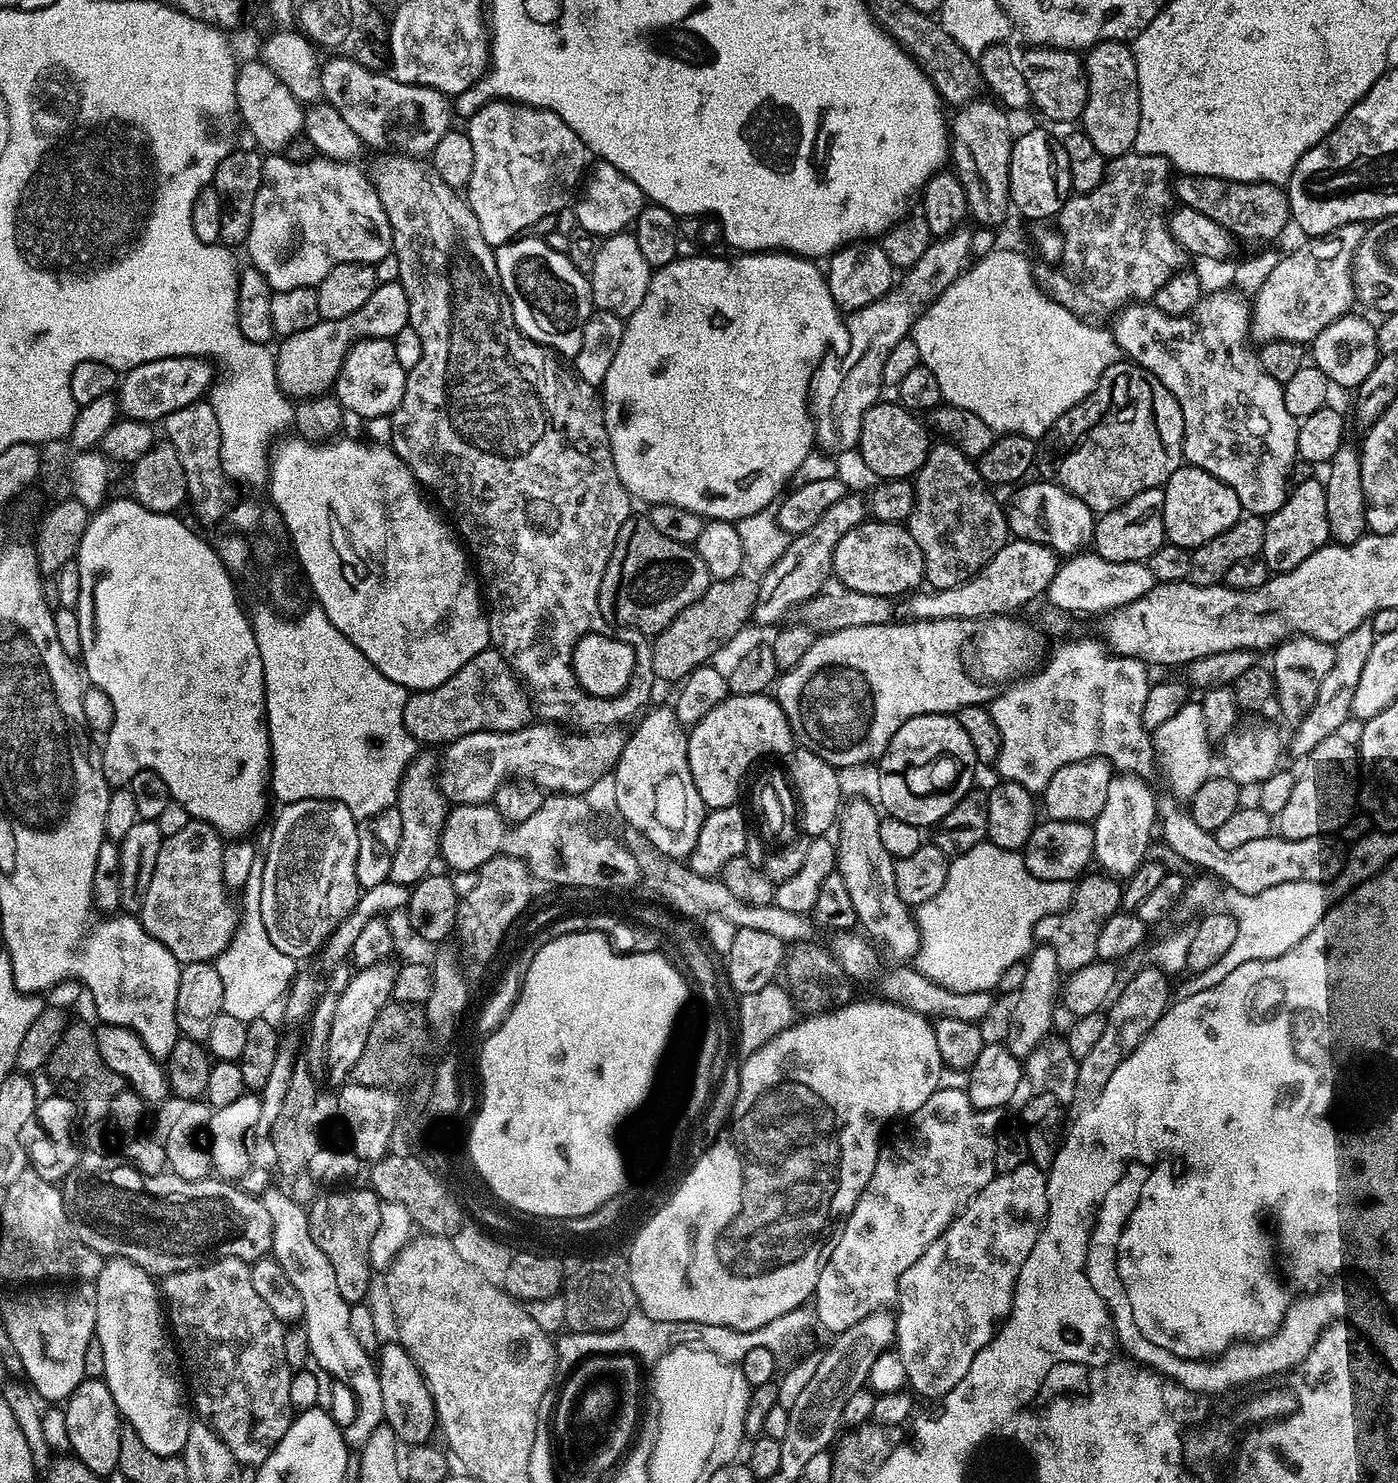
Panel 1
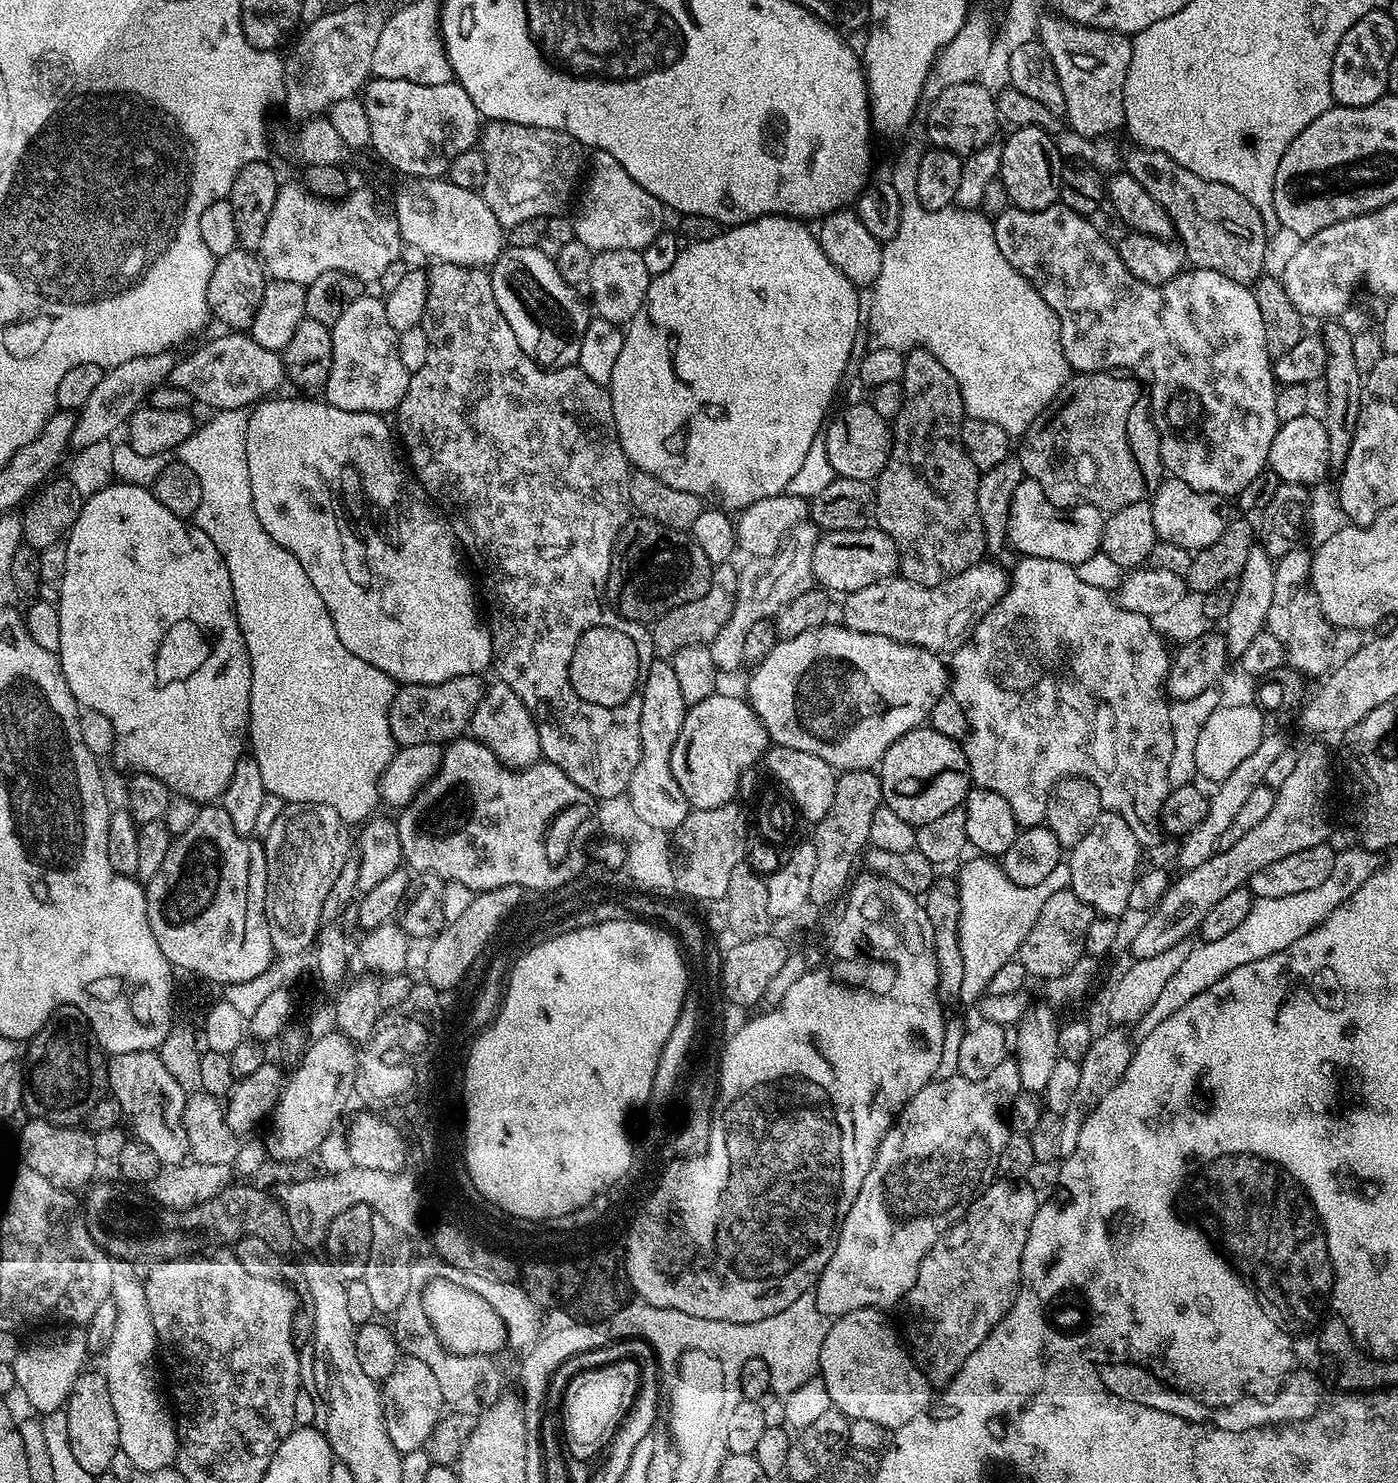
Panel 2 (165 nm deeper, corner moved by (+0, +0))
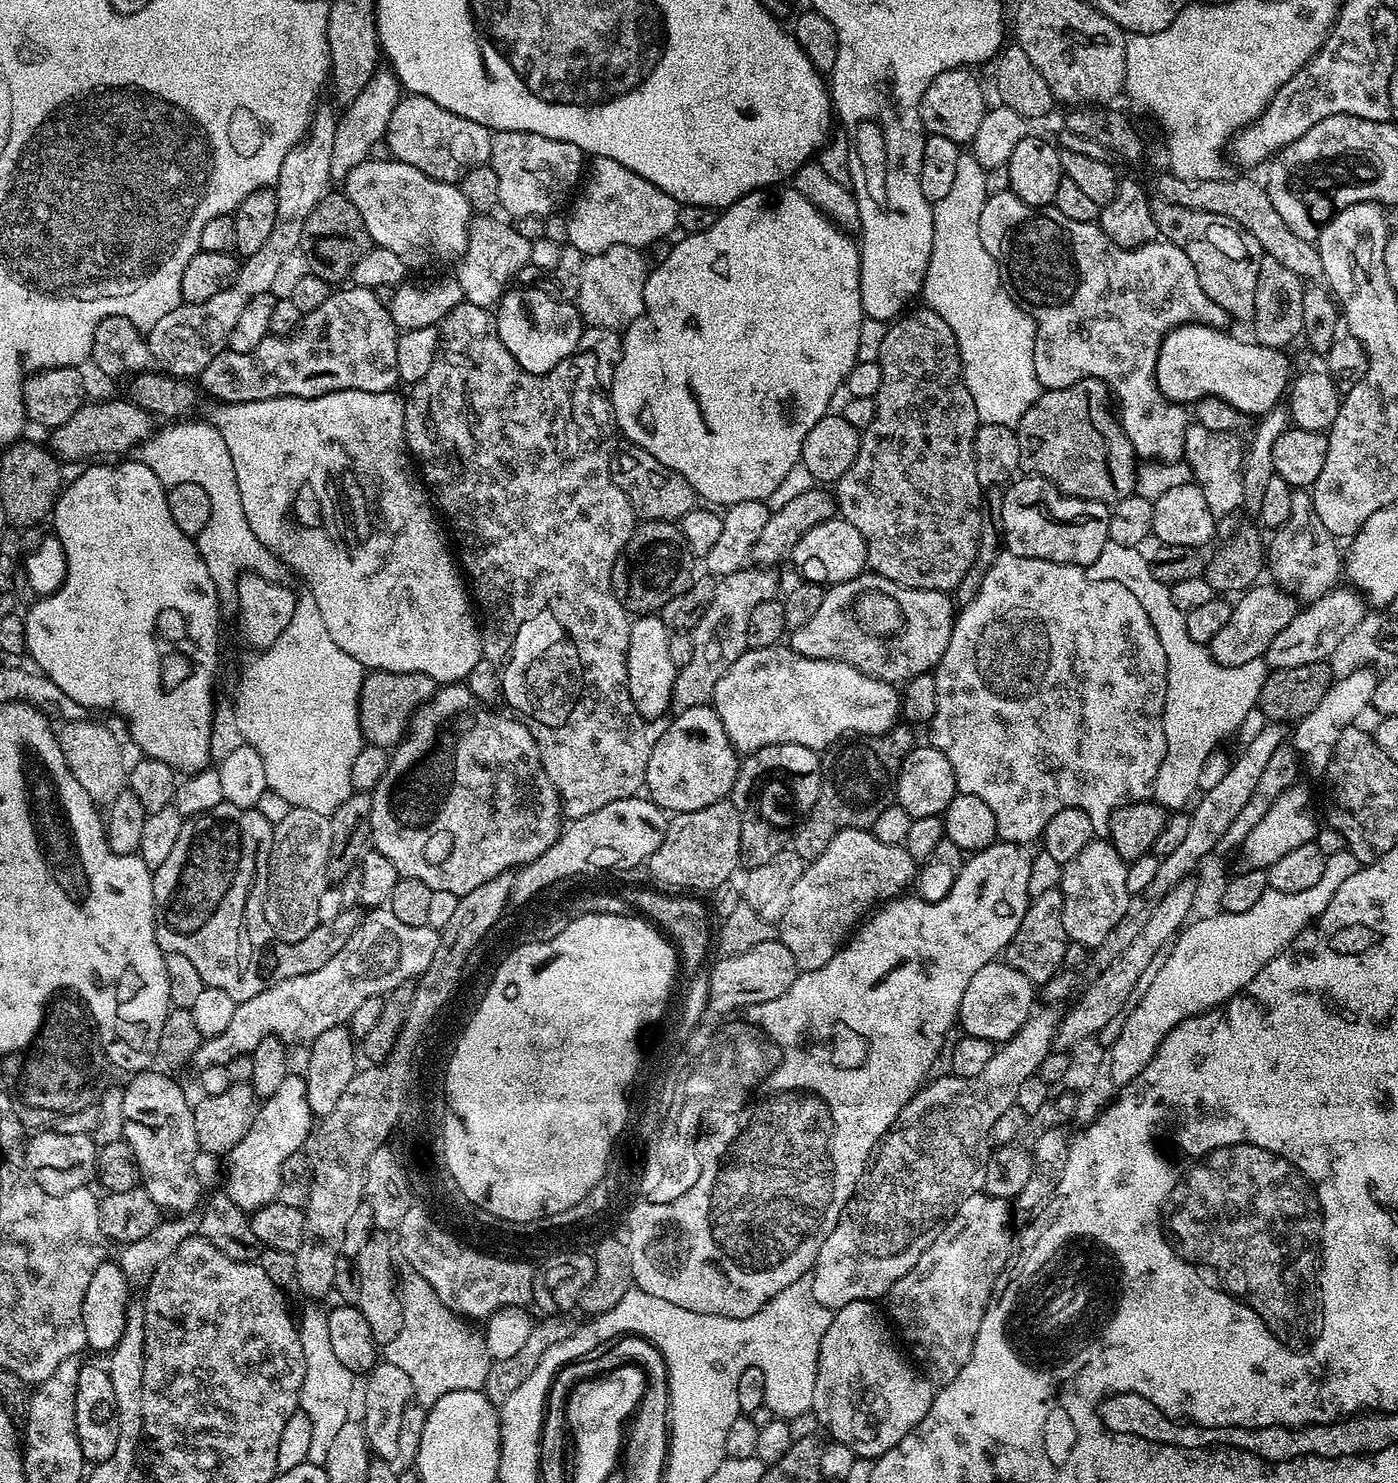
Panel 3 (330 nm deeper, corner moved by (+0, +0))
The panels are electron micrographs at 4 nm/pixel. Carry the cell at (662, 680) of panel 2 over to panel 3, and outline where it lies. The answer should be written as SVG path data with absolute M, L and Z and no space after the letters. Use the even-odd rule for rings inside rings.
M644 614L632 620L628 647L628 689L634 706L645 721L656 720L672 708L672 691L678 667L670 658L670 629L656 614Z

